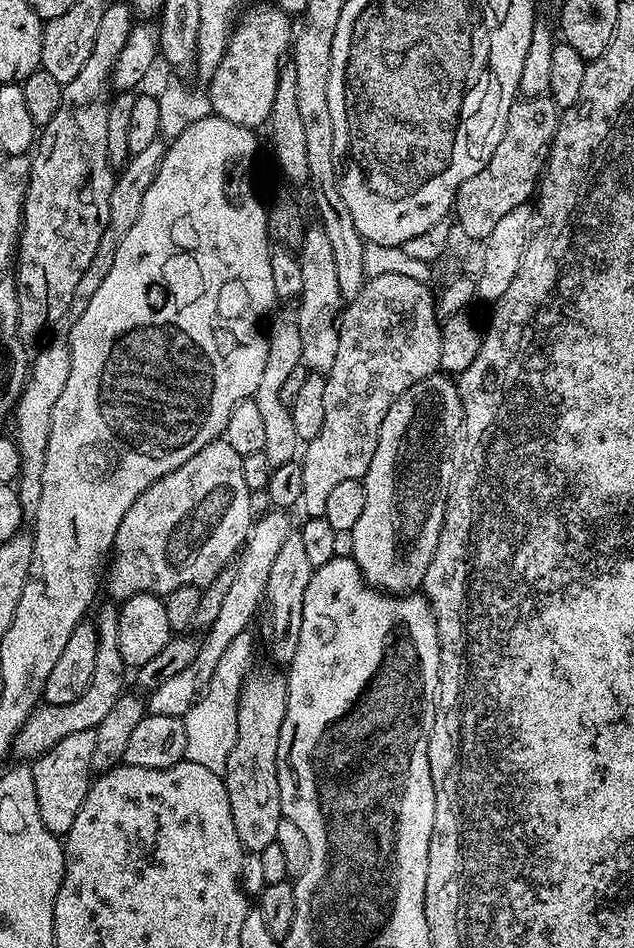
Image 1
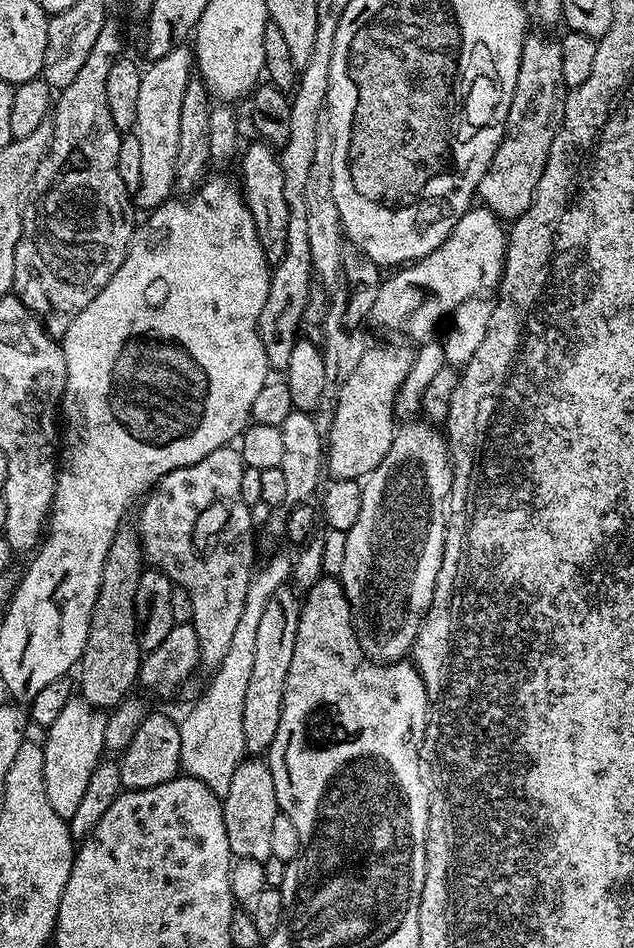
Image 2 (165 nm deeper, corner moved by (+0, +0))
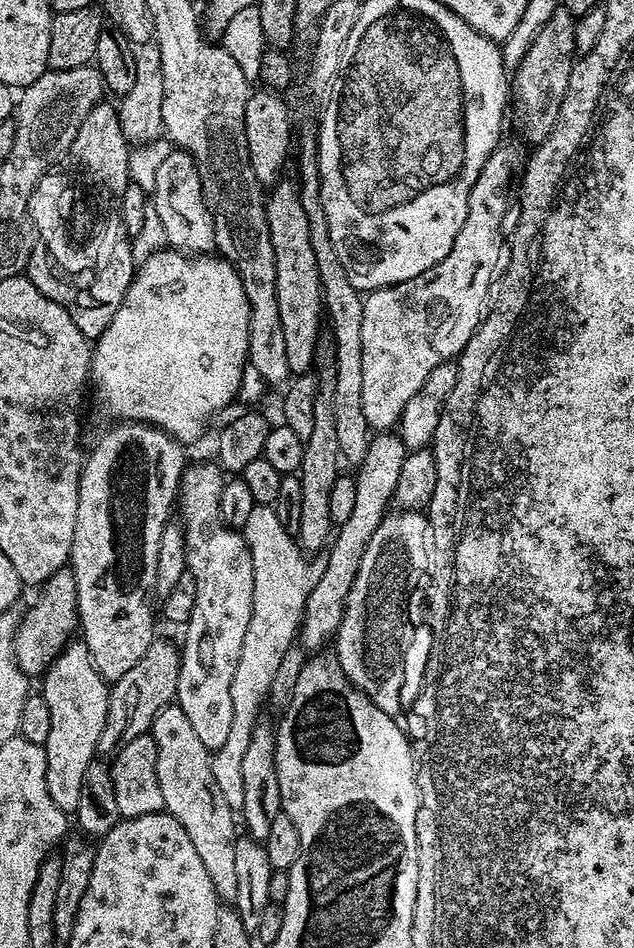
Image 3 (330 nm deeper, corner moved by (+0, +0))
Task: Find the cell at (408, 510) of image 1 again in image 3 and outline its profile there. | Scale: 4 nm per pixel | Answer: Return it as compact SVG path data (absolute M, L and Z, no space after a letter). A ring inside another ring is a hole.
M396 510L385 516L374 530L358 578L350 586L344 617L334 637L334 655L346 678L378 710L396 716L404 692L404 599L408 579L430 568L430 529L428 517L420 510Z

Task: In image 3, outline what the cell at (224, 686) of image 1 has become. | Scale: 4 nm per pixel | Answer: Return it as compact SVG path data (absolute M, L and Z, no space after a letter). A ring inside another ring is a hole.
M256 504L254 510L250 510L250 518L246 518L242 535L250 550L250 562L254 566L254 606L250 614L250 626L246 626L246 638L242 642L242 658L238 662L238 670L234 670L234 683L230 685L230 702L234 702L234 722L230 722L230 734L226 737L226 742L222 742L222 746L211 753L214 782L218 782L222 798L226 798L226 806L234 810L239 810L242 806L242 762L250 746L254 726L261 719L260 707L268 700L268 691L274 682L274 676L278 674L282 658L286 658L286 650L290 650L290 646L297 639L306 598L314 583L309 561L304 561L305 555L293 536L282 530L282 522L278 522L278 514L273 505Z

